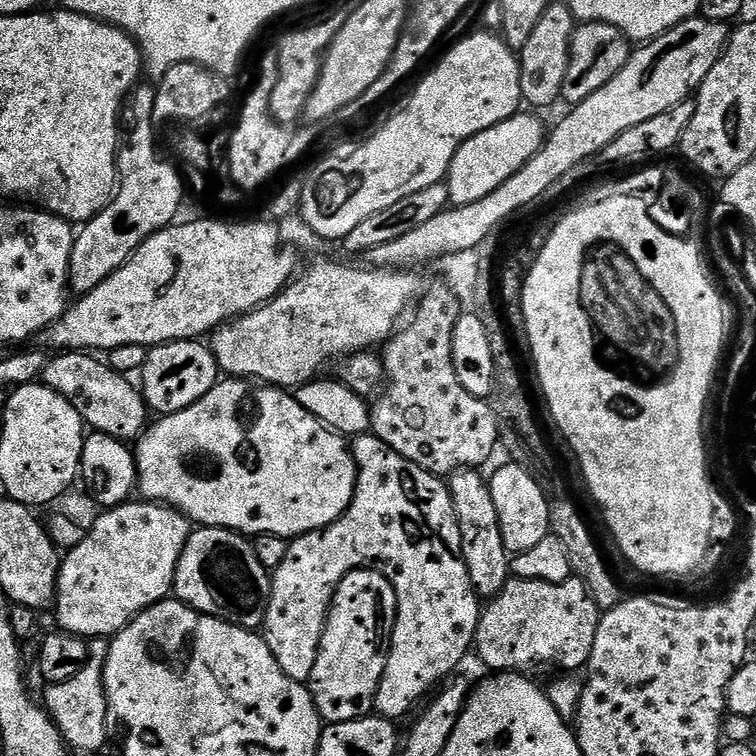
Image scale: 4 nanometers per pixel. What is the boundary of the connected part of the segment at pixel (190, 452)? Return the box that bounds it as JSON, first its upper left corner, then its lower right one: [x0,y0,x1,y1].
[134,378,356,538]

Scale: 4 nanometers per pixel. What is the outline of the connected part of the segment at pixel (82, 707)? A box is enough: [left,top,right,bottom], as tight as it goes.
[42,638,109,752]

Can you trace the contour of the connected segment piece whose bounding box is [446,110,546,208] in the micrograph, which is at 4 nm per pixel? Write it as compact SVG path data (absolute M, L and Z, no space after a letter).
M521 110L516 115L498 122L498 126L490 126L490 130L482 130L482 134L474 134L454 154L448 167L446 183L448 198L455 207L461 208L470 202L478 202L478 198L486 198L506 182L506 178L514 178L538 150L542 150L546 135L546 124L531 111Z

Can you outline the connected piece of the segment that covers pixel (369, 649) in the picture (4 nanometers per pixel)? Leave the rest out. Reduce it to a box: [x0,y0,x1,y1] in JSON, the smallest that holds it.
[306,568,396,724]

